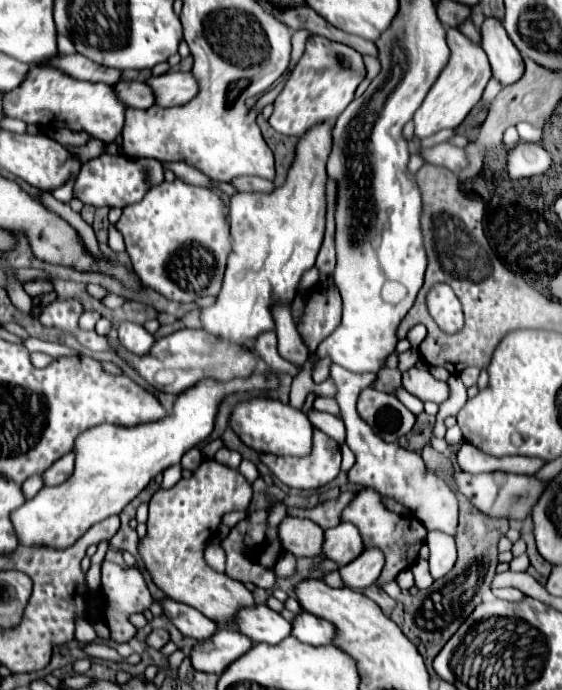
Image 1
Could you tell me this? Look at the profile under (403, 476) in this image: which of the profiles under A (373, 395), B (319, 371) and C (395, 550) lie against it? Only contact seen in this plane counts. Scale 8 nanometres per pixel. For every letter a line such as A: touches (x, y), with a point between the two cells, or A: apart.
A: touches (367, 422)
B: touches (329, 371)
C: touches (420, 521)

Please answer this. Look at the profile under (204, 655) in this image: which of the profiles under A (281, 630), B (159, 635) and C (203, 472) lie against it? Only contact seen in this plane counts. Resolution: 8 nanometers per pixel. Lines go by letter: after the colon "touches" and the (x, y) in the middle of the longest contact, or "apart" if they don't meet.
A: touches (245, 635)
B: apart
C: touches (226, 626)

